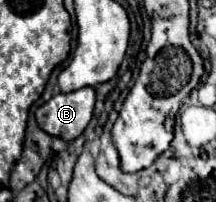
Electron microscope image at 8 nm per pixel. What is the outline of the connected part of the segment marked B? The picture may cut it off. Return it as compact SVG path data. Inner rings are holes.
M93 88L75 90L69 94L59 92L49 102L37 108L35 118L47 134L71 142L77 136L81 136L87 124L91 122L93 108L95 108Z

